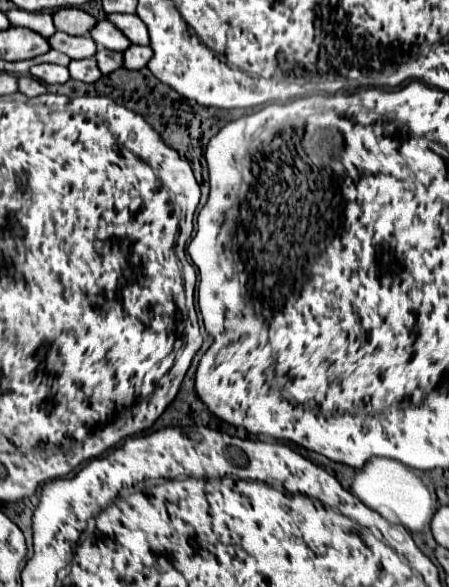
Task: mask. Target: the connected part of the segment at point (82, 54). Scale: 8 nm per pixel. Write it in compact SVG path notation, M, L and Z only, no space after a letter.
M58 31L58 33L54 33L50 37L50 45L52 45L52 49L68 55L70 59L94 57L94 51L98 51L94 39L90 39L90 37L74 37L74 35L66 35L62 31Z

